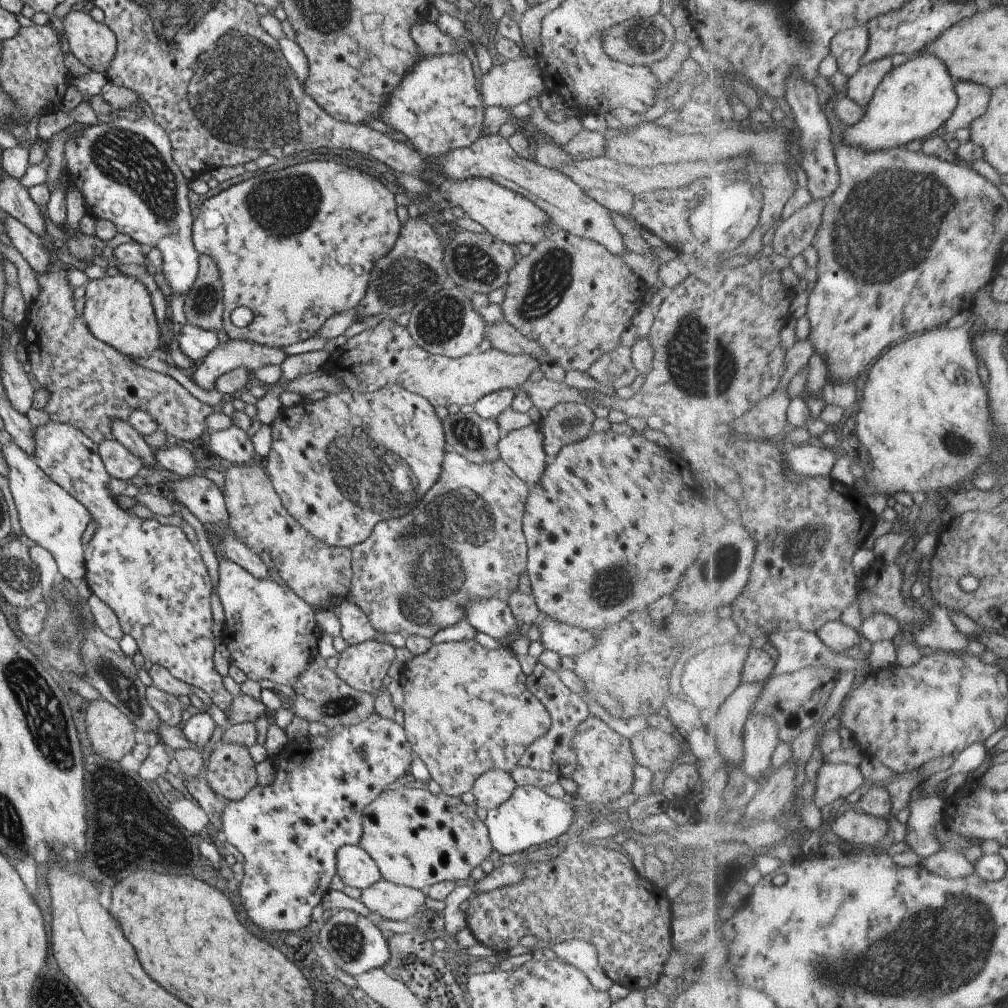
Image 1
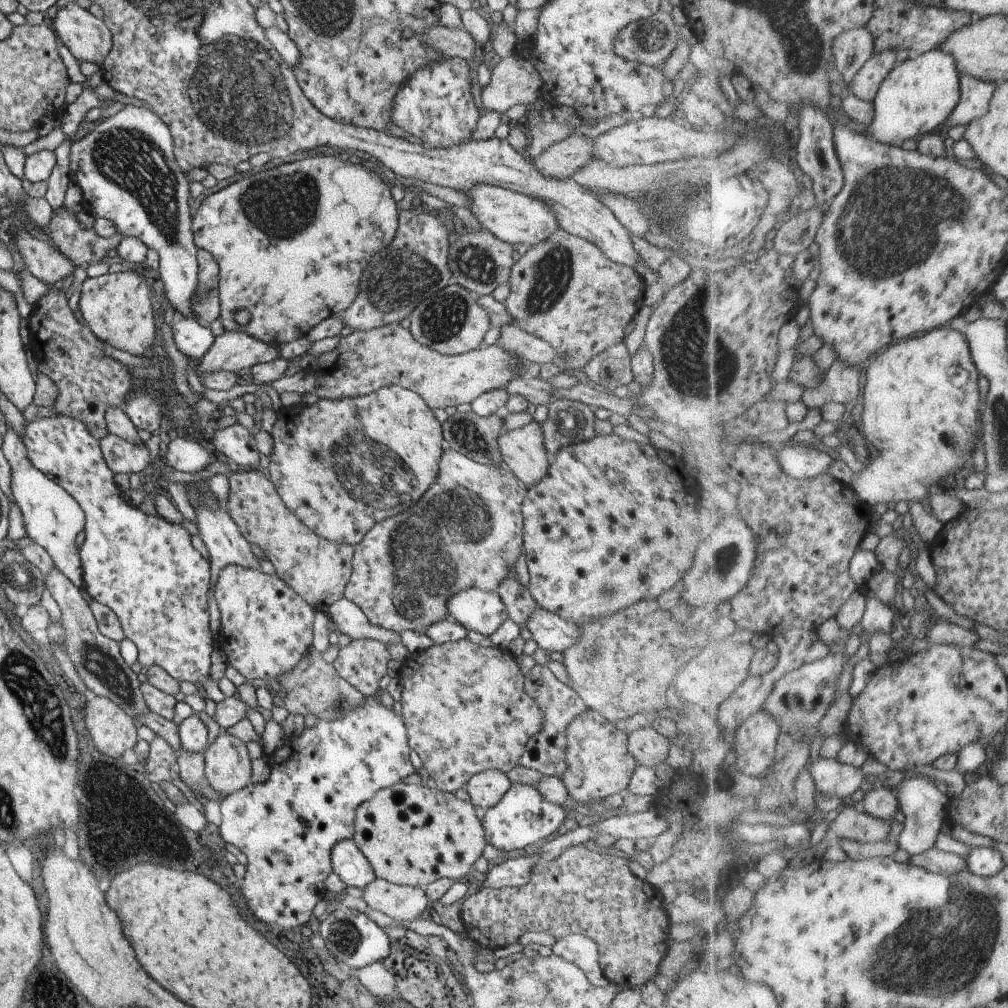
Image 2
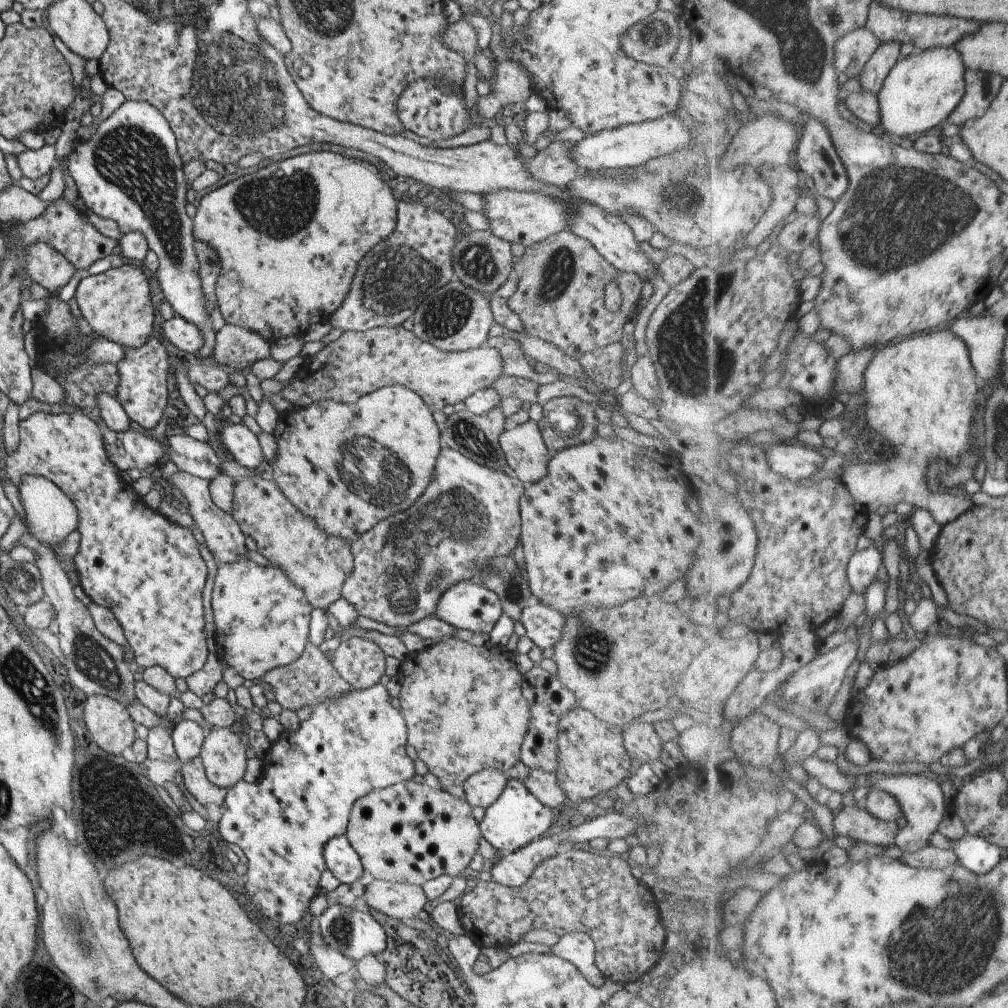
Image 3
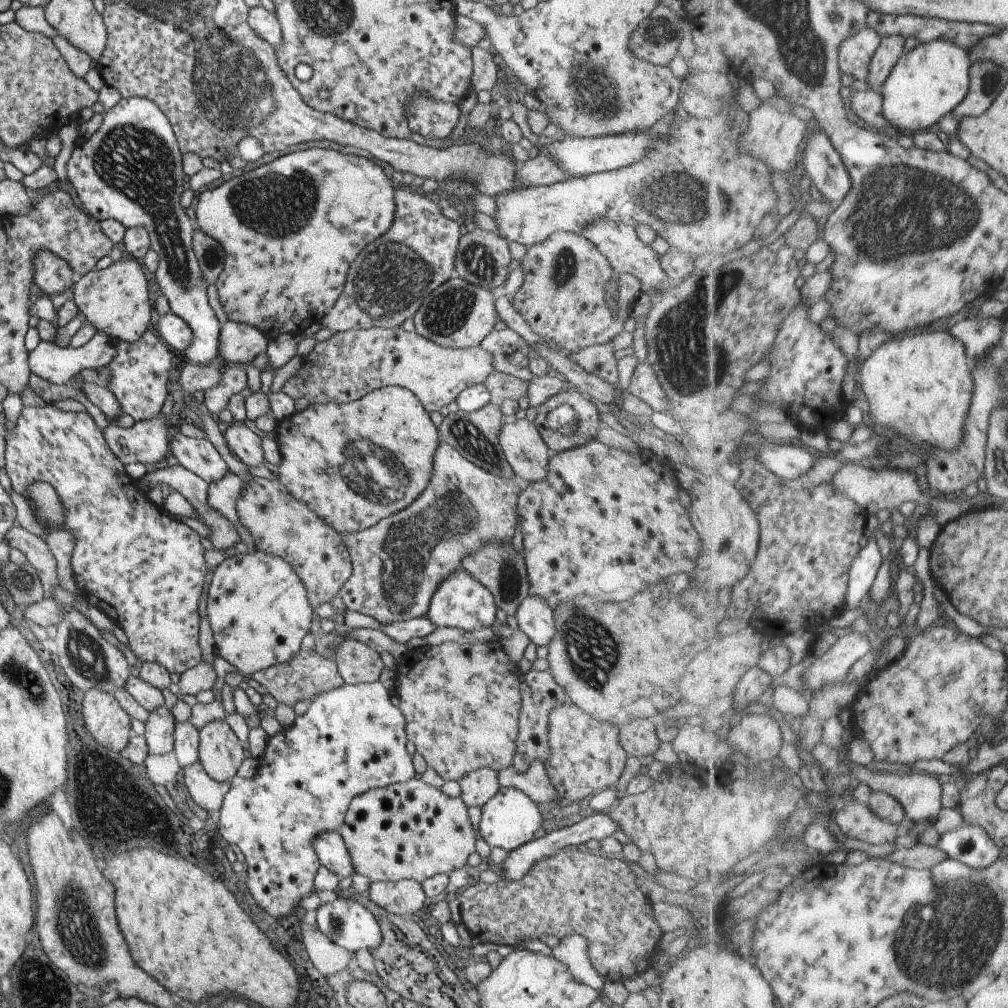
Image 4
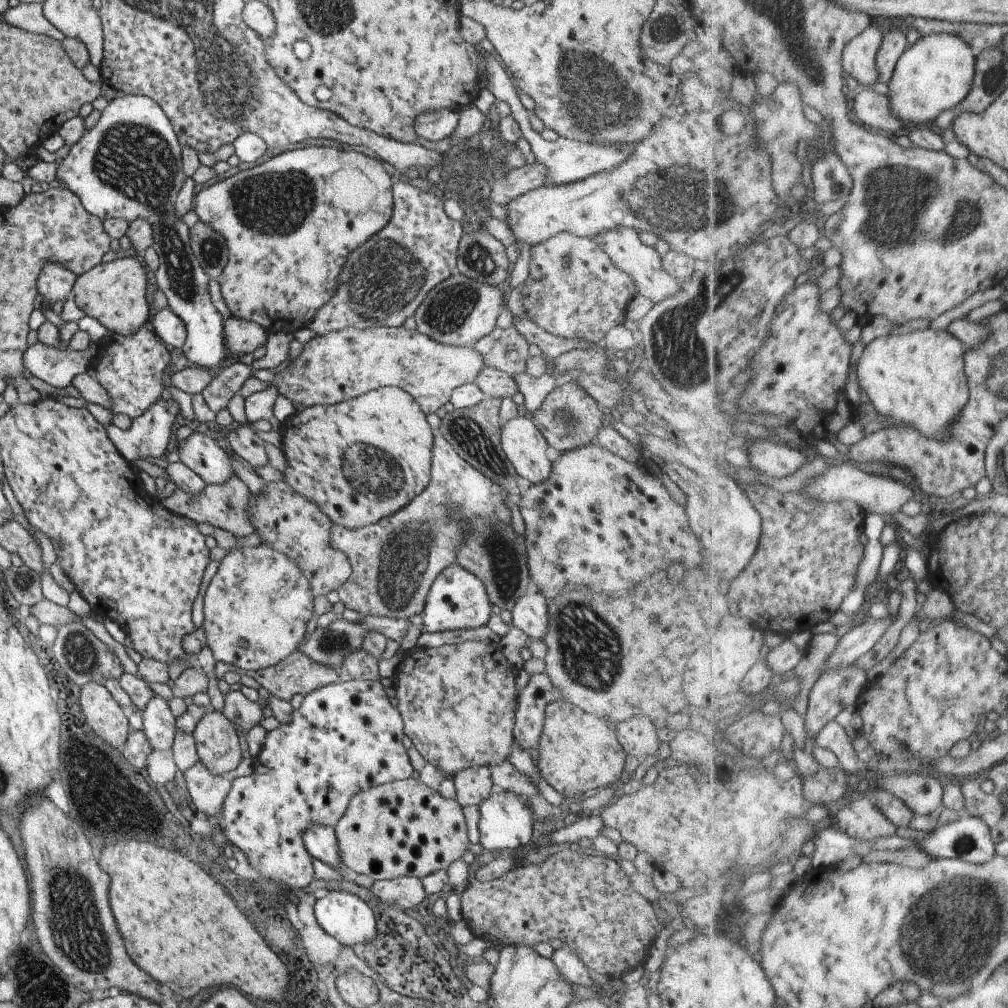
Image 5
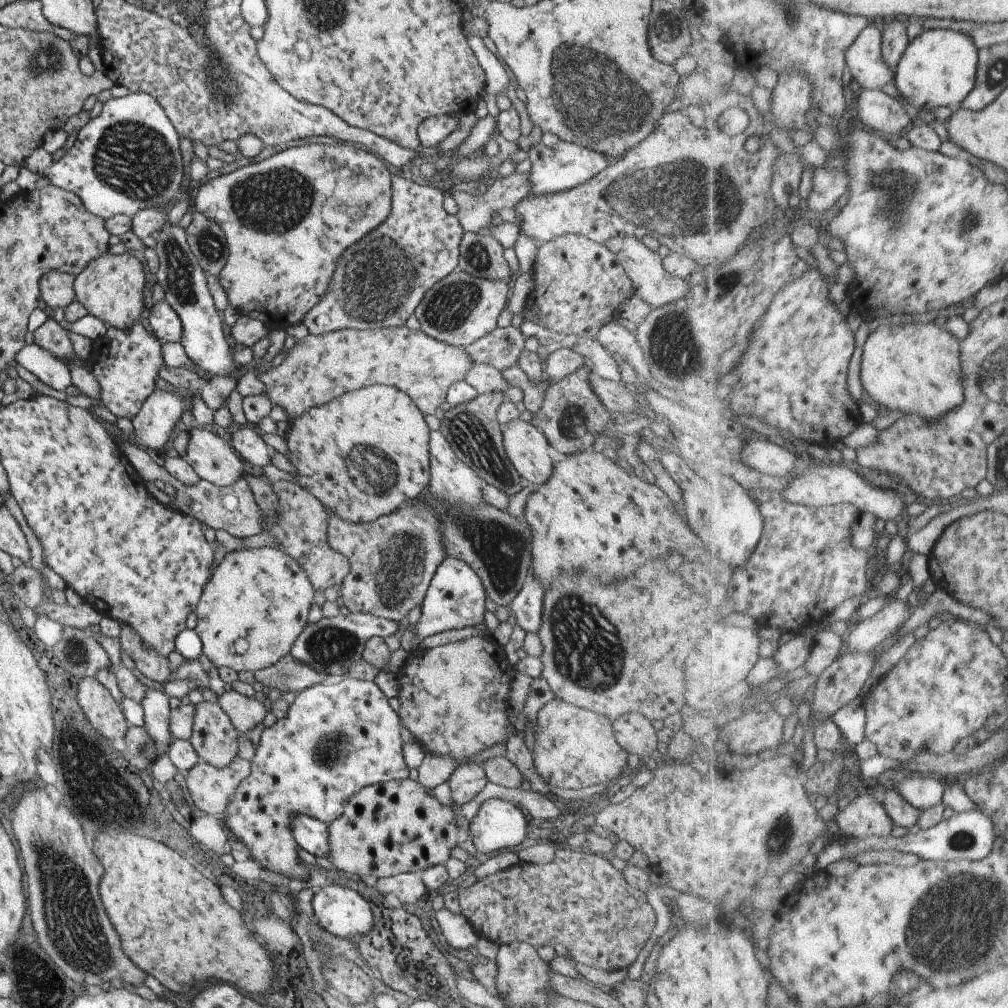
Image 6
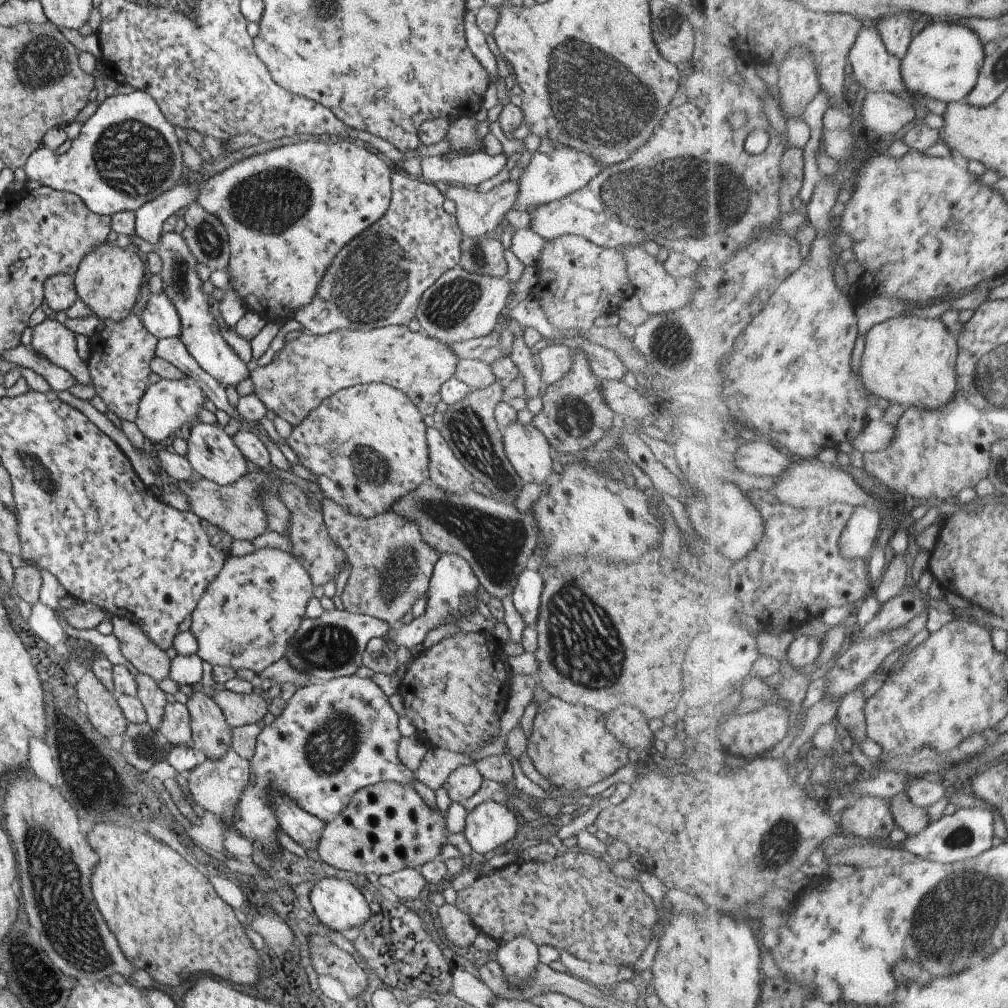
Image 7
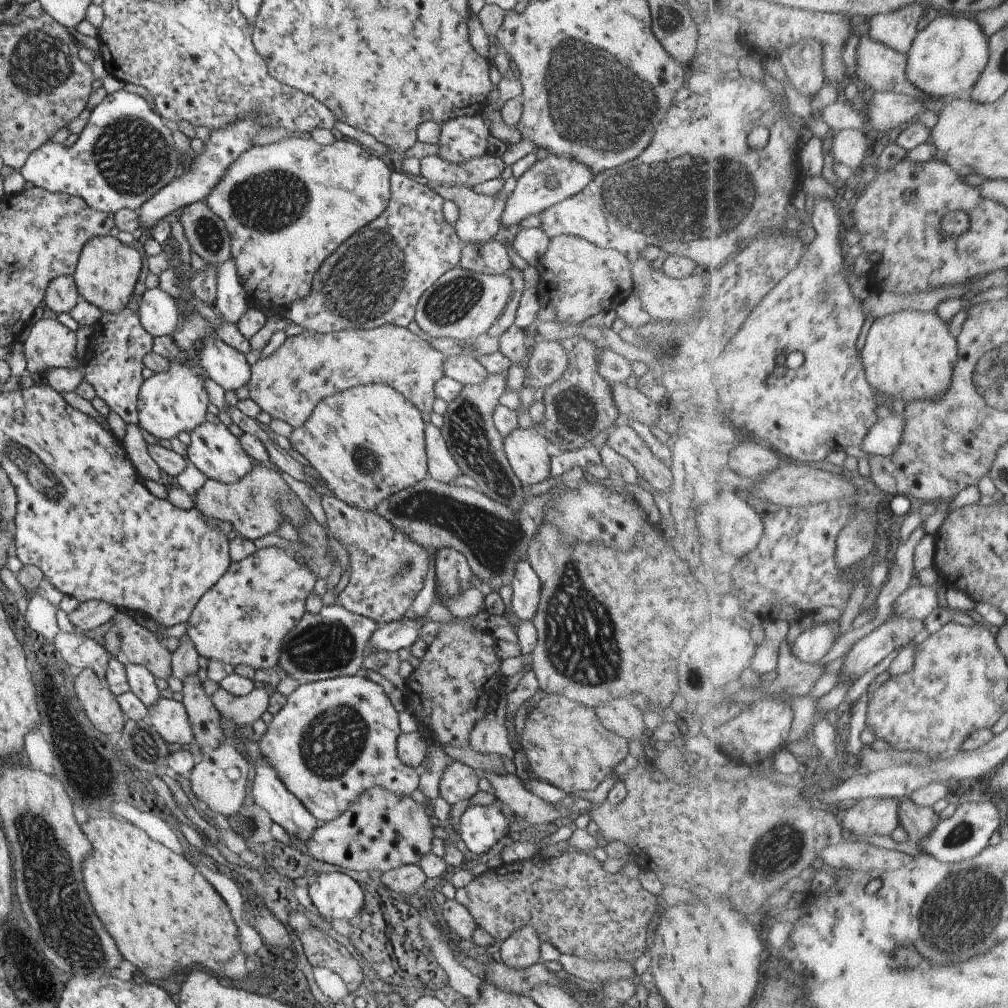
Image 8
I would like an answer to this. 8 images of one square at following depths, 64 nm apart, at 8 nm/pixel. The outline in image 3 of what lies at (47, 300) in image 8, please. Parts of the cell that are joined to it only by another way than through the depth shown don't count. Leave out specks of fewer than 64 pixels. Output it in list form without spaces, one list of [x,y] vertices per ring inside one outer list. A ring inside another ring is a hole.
[[[44,242],[24,246],[24,270],[27,280],[36,282],[53,293],[67,284],[74,266],[54,248]]]

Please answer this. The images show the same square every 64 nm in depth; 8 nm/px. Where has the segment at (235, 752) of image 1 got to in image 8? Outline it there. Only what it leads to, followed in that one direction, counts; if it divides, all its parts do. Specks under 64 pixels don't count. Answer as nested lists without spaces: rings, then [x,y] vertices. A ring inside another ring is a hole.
[[[185,676],[181,680],[181,704],[185,710],[194,743],[201,748],[219,748],[223,741],[223,730],[219,724],[218,711],[206,696],[197,676]]]

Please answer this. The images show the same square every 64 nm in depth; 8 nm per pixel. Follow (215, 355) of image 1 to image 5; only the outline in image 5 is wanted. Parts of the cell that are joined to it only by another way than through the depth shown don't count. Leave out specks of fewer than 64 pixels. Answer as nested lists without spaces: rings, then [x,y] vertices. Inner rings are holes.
[[[230,316],[222,321],[222,325],[225,350],[229,350],[230,354],[235,354],[238,358],[243,354],[251,354],[266,343],[268,332],[255,322]]]

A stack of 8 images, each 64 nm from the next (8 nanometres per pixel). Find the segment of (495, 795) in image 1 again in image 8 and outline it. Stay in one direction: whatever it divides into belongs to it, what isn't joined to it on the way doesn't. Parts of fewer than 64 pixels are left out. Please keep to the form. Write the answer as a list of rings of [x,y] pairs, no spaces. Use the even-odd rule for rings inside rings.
[[[454,761],[443,770],[441,780],[437,784],[437,794],[451,806],[476,794],[479,780],[477,772],[469,766]]]

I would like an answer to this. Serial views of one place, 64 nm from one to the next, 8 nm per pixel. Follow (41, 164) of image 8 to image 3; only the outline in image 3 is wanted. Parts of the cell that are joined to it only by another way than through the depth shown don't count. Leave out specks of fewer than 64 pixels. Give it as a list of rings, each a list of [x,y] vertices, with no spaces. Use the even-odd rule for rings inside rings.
[[[125,101],[96,127],[90,138],[75,144],[75,148],[68,154],[66,164],[69,176],[77,187],[78,197],[87,210],[101,218],[112,220],[117,224],[121,235],[130,232],[143,235],[148,248],[157,255],[157,282],[173,314],[198,326],[204,336],[203,346],[194,355],[199,359],[209,356],[216,332],[211,330],[209,313],[204,307],[205,298],[200,287],[198,262],[193,248],[195,240],[192,237],[192,220],[185,213],[185,192],[188,186],[181,172],[182,162],[176,151],[174,134],[165,118],[145,101]]]

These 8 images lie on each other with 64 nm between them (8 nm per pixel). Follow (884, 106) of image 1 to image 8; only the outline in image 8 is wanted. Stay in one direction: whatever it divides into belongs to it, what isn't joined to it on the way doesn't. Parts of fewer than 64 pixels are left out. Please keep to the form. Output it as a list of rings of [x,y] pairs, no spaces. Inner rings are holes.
[[[935,14],[934,19],[915,38],[908,56],[907,78],[925,94],[937,96],[943,101],[967,97],[975,84],[978,84],[991,60],[991,37],[987,36],[987,32],[983,32],[981,24],[971,15]]]

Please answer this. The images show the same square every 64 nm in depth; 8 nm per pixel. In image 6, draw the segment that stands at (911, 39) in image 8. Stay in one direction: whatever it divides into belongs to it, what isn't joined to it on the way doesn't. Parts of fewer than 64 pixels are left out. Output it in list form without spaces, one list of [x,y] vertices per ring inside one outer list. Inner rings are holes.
[[[906,19],[905,22],[887,20],[888,25],[882,31],[882,55],[886,63],[892,68],[897,68],[902,56],[906,54],[910,46],[907,38]]]

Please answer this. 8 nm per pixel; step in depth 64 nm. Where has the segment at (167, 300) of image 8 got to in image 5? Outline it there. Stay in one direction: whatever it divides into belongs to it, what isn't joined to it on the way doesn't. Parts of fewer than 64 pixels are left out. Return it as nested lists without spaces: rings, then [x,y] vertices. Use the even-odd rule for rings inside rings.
[[[165,307],[164,310],[156,312],[150,322],[153,326],[152,331],[161,343],[173,351],[181,350],[186,330],[178,316],[175,316],[168,307]]]

